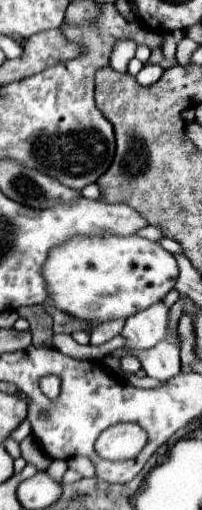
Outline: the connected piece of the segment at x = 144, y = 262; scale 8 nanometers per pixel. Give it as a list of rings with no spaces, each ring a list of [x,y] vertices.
[[[75,236],[59,248],[51,248],[43,270],[47,284],[47,304],[53,308],[85,320],[109,322],[129,318],[165,298],[175,288],[179,278],[177,260],[161,244],[133,236]]]

